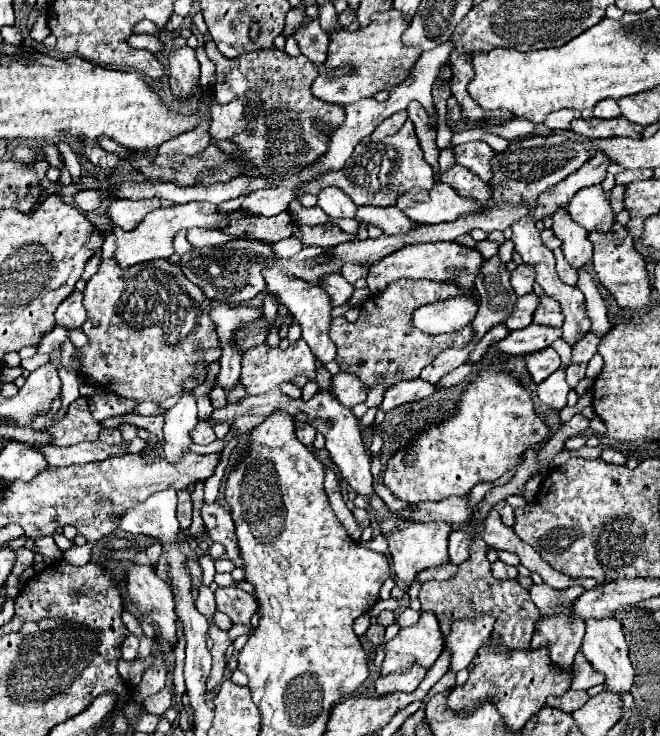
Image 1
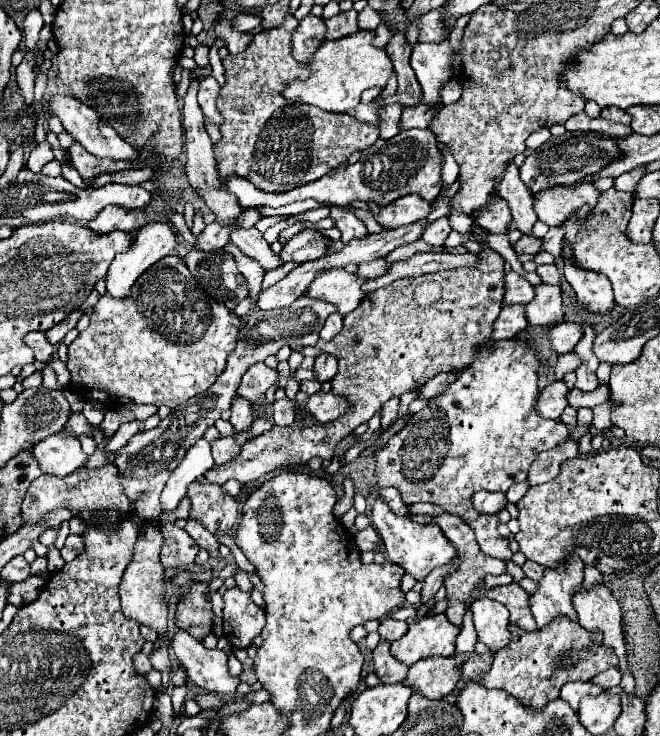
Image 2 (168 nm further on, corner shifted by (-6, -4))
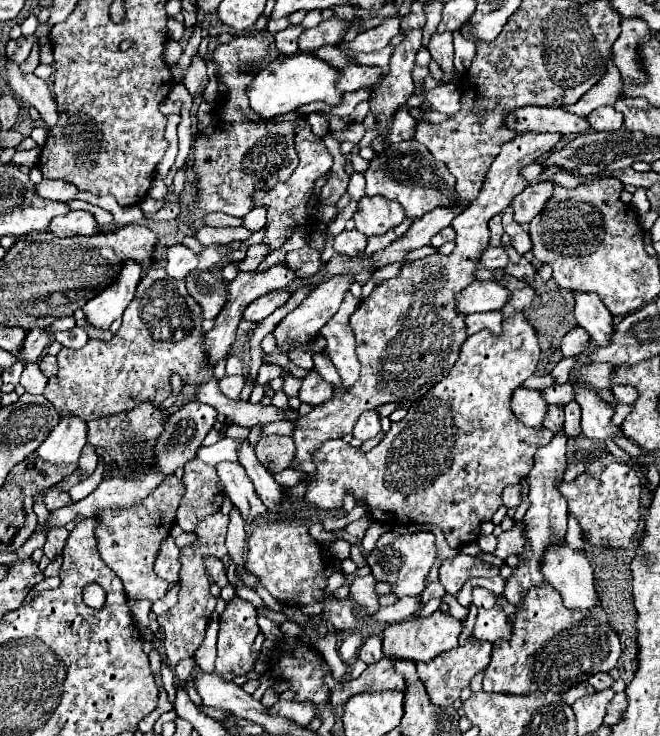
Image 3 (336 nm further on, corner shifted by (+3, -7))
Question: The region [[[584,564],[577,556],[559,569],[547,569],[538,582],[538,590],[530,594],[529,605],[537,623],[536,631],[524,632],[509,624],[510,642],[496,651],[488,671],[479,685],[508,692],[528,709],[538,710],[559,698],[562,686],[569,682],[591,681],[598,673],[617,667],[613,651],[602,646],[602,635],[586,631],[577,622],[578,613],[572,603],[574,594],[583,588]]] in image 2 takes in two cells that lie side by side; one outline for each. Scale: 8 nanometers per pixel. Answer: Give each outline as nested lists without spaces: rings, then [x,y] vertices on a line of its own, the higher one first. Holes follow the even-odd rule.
[[[577,556],[559,569],[547,569],[538,582],[538,590],[530,594],[529,605],[537,628],[544,628],[558,617],[577,622],[578,613],[572,603],[574,594],[583,588],[584,564]]]
[[[558,617],[536,631],[524,632],[509,624],[510,642],[496,651],[488,671],[484,671],[479,685],[508,692],[528,709],[538,710],[559,698],[562,686],[569,682],[591,681],[598,673],[617,667],[613,651],[602,646],[602,635],[586,631],[578,622]]]

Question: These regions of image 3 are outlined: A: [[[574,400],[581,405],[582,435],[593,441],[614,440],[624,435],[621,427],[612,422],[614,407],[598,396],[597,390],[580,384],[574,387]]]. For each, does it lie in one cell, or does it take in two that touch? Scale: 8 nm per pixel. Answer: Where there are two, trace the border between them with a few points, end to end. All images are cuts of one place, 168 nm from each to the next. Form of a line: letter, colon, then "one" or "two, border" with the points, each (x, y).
A: one

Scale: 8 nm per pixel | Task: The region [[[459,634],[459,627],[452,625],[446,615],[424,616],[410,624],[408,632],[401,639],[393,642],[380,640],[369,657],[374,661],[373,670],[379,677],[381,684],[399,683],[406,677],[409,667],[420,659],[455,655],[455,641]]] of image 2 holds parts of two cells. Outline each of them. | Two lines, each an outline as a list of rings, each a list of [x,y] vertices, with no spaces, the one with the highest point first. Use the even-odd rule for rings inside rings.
[[[446,615],[424,616],[409,625],[408,632],[401,639],[391,642],[391,654],[408,668],[427,657],[451,657],[455,655],[455,641],[460,634],[459,627],[452,625]]]
[[[380,640],[377,647],[371,652],[374,661],[374,672],[379,677],[381,684],[393,684],[401,682],[409,668],[397,661],[390,651],[391,642]]]

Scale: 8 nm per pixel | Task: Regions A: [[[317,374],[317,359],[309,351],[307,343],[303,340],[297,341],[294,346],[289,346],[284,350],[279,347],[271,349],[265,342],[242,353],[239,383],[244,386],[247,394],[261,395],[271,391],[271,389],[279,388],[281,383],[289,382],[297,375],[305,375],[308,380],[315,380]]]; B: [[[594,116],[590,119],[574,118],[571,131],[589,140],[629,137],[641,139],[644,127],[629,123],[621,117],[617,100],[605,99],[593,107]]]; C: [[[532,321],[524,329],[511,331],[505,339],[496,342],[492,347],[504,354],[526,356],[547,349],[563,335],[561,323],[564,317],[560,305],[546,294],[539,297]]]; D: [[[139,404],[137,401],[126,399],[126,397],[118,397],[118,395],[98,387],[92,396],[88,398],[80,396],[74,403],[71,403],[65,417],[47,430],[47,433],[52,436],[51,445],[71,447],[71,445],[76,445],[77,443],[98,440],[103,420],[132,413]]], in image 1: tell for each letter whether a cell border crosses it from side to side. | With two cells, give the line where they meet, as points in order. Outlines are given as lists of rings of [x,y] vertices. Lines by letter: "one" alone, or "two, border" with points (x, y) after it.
A: one
B: two, border (620, 116), (615, 118), (593, 117)
C: two, border (533, 322), (547, 325), (560, 328)
D: two, border (87, 398), (89, 412), (100, 423)

